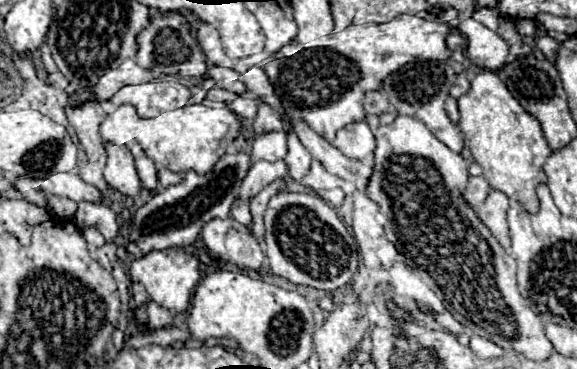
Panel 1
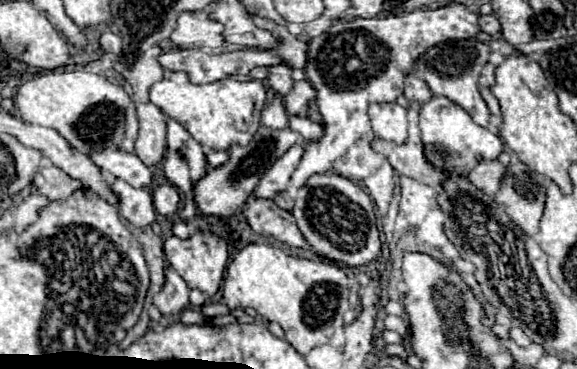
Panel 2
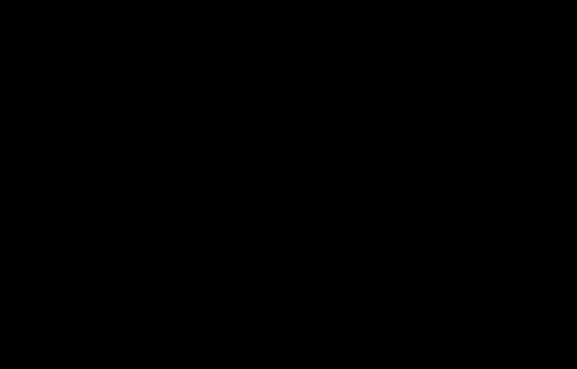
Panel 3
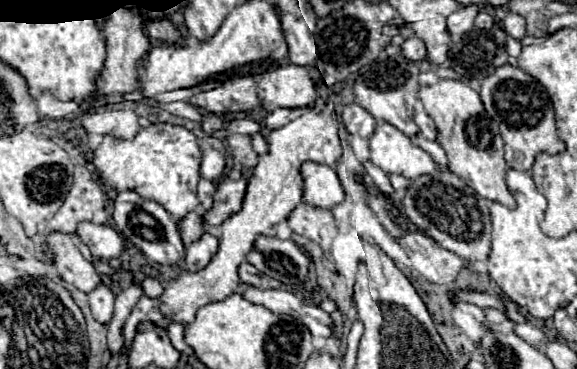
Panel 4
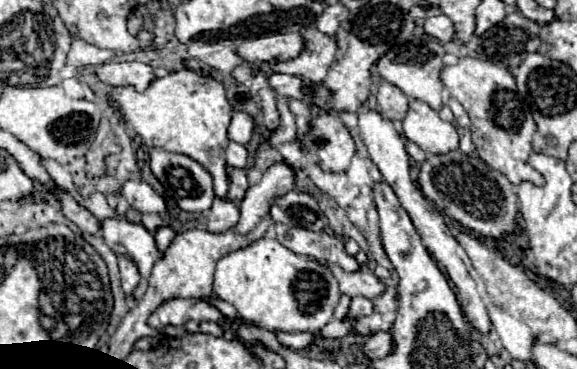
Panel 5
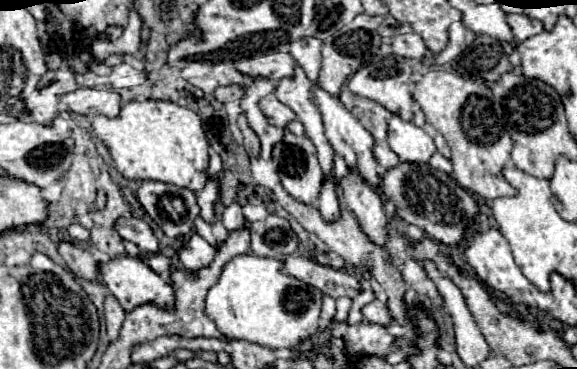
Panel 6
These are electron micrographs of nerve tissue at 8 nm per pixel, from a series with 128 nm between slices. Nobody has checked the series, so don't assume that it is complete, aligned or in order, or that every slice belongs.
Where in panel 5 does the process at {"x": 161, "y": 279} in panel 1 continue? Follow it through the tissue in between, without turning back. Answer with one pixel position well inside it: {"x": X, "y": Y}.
{"x": 175, "y": 313}

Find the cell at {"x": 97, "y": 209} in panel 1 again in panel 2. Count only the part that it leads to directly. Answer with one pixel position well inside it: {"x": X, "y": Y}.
{"x": 136, "y": 204}

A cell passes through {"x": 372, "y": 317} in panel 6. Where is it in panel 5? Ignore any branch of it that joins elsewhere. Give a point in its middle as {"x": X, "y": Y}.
{"x": 366, "y": 284}

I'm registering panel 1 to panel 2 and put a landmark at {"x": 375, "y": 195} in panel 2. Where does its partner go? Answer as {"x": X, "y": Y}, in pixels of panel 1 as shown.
{"x": 340, "y": 217}

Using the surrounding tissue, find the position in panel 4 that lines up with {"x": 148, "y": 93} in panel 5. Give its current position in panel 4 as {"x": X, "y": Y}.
{"x": 119, "y": 145}

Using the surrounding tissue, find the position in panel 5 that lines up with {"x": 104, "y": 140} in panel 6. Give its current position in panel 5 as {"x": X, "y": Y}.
{"x": 125, "y": 113}

